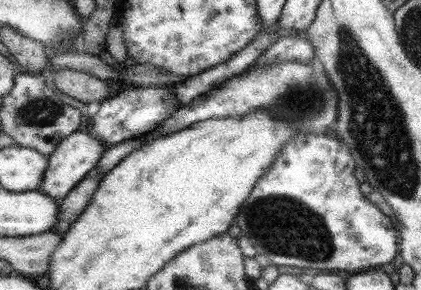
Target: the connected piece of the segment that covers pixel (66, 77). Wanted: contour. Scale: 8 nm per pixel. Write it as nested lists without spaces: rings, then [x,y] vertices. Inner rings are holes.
[[[68,68],[55,74],[54,80],[58,90],[80,102],[90,103],[94,100],[102,102],[113,94],[105,80],[100,80],[91,74]]]

